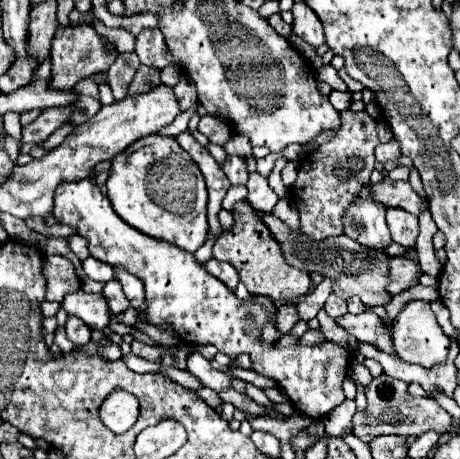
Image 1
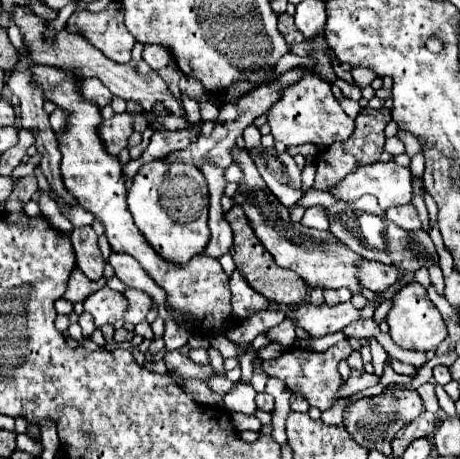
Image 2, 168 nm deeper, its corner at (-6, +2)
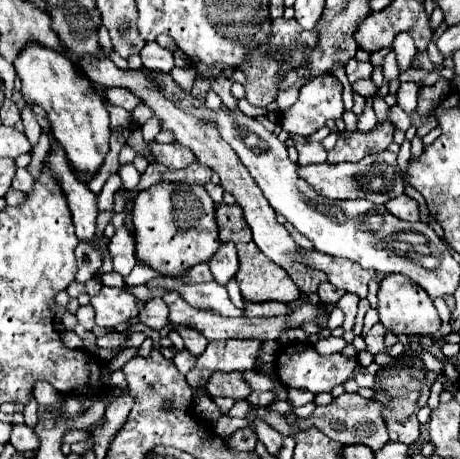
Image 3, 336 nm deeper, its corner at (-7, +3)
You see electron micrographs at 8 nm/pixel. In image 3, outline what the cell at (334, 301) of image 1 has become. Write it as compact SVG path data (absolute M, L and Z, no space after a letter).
M321 282L317 294L319 294L319 298L321 298L323 304L331 306L331 304L337 304L339 302L339 298L345 294L345 290L339 290L333 284L329 284L329 282Z

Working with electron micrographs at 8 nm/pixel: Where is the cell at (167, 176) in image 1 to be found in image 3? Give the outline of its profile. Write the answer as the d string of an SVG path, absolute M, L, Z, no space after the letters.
M161 182L139 192L133 206L133 230L137 242L135 258L171 278L181 278L191 266L209 262L221 246L215 222L215 202L203 186Z

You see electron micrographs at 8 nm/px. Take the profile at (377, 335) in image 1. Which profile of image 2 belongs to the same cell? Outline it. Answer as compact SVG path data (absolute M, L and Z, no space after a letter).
M350 301L340 305L312 305L302 303L296 309L284 309L286 317L294 317L298 327L306 329L312 337L322 337L326 333L342 331L346 325L358 321L358 319L372 319L374 317L374 303L368 303L364 309L356 309Z

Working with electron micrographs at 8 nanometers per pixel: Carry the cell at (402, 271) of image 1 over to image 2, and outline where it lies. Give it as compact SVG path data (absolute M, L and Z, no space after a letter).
M362 259L358 263L358 277L360 283L370 289L370 291L386 291L398 281L398 267L394 265L384 265L378 261L366 261Z

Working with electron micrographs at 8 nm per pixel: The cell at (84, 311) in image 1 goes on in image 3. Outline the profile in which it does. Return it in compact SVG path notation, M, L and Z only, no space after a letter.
M103 286L99 294L91 298L91 306L95 308L95 320L101 328L113 328L139 314L135 296L129 294L125 288Z

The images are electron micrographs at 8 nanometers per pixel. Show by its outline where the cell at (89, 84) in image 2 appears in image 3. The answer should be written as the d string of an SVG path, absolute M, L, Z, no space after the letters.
M111 88L111 90L107 90L107 98L109 98L111 104L121 106L121 108L125 108L129 112L141 104L139 98L135 98L135 94L131 94L131 90L125 90L125 88Z

